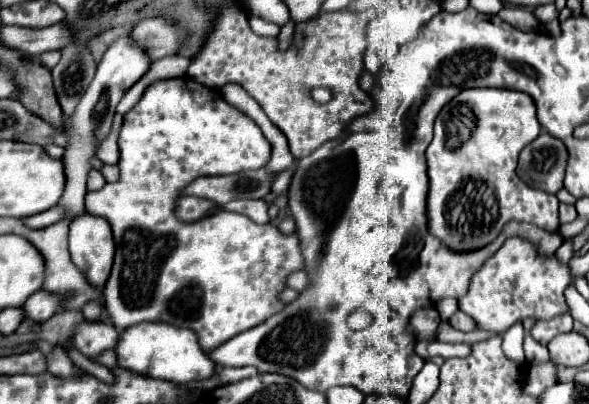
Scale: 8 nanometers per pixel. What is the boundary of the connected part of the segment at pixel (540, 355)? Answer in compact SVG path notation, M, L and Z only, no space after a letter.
M527 318L523 322L523 328L525 328L523 350L525 350L525 358L527 358L527 364L529 364L529 366L543 364L543 362L549 360L549 350L547 350L547 346L535 342L533 336L531 336L531 328L533 328L535 323L536 321L533 318Z

